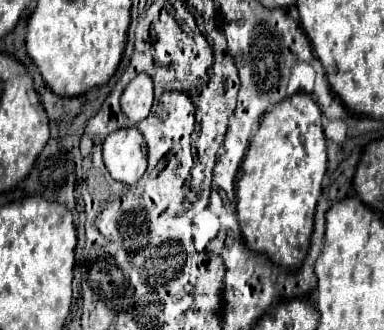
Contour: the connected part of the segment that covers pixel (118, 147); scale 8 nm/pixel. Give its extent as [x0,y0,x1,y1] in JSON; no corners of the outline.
[103,127,147,183]

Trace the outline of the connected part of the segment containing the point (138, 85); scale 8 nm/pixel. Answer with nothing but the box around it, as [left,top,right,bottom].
[121,73,153,121]

